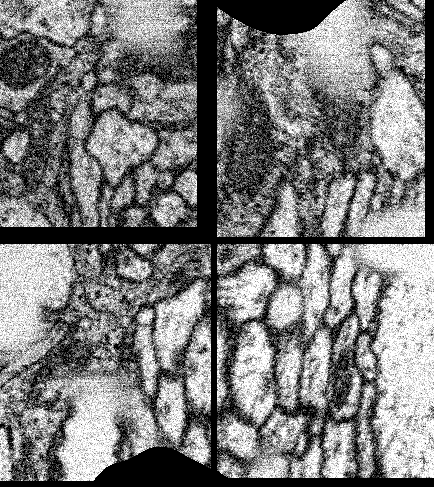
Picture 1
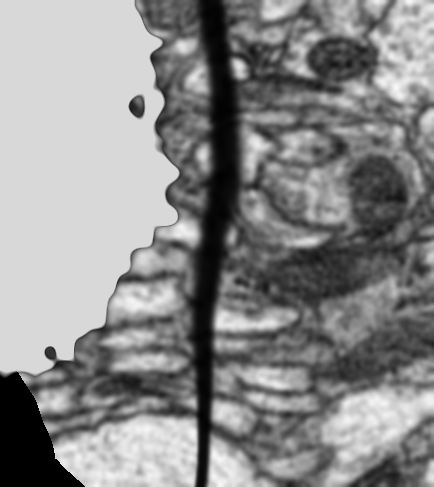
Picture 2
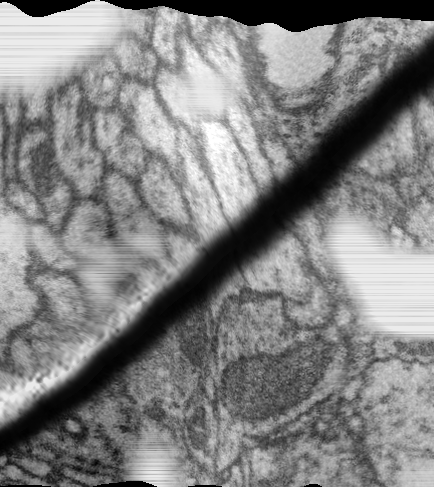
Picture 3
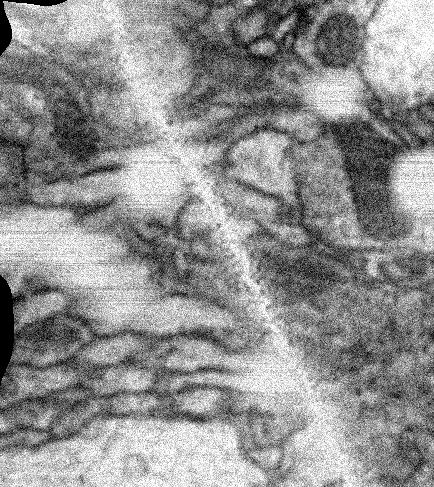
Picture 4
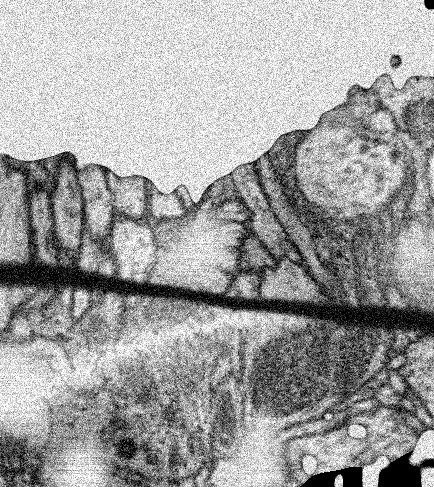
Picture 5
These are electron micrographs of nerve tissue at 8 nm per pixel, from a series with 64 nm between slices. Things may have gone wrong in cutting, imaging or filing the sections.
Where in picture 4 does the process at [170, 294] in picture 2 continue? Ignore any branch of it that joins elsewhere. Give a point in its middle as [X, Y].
[32, 306]

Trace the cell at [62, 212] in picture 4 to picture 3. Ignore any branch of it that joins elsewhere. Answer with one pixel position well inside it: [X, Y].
[238, 119]

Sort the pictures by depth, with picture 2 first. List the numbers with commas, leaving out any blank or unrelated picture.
2, 1, 3, 5, 4

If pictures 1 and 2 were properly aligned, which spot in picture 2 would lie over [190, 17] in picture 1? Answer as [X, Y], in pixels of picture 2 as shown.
[426, 196]

